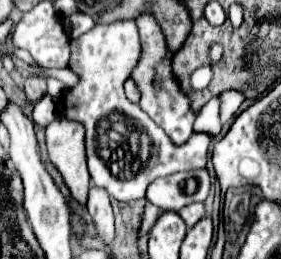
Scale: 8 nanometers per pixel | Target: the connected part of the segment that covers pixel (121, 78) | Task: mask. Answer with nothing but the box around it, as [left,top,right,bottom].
[57,20,211,202]

